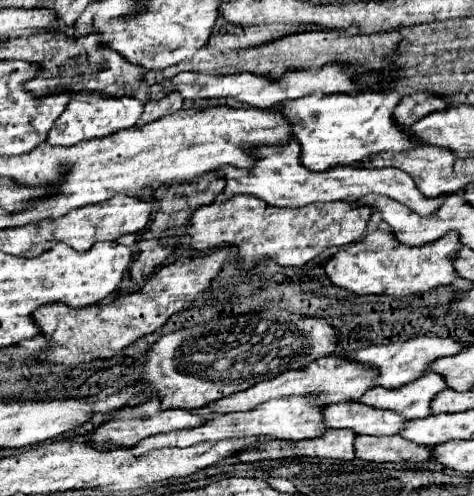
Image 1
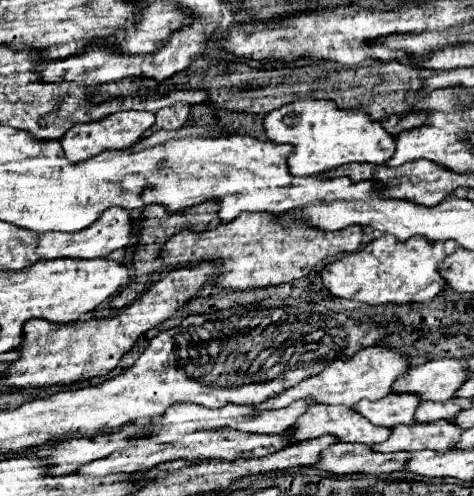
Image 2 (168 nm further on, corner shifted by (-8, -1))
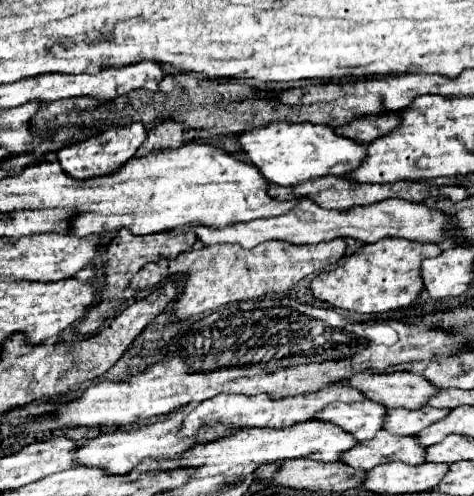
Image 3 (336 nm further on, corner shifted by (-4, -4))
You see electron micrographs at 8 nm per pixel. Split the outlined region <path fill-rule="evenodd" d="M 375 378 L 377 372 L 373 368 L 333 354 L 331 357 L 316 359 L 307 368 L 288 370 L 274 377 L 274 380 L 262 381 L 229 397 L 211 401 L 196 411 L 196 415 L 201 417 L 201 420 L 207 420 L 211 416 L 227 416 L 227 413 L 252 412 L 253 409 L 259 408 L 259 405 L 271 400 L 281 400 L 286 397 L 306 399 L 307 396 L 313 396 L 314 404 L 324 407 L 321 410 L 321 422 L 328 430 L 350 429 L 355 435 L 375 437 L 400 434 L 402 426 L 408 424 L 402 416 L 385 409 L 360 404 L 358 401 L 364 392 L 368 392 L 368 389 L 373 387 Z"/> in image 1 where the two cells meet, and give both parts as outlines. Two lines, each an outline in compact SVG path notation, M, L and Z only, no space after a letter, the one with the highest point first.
M333 354L331 357L321 357L309 364L307 368L299 370L288 370L287 372L274 377L274 380L262 381L249 389L211 401L205 407L196 411L201 420L207 420L211 416L227 416L227 413L252 412L259 408L259 405L271 400L281 400L286 397L307 396L314 397L314 404L327 406L334 403L358 401L364 392L373 387L377 372L373 368L357 364L355 361L345 360L345 357Z
M359 401L327 405L321 410L321 422L328 430L350 429L355 435L375 437L400 434L408 421L385 409L376 409Z

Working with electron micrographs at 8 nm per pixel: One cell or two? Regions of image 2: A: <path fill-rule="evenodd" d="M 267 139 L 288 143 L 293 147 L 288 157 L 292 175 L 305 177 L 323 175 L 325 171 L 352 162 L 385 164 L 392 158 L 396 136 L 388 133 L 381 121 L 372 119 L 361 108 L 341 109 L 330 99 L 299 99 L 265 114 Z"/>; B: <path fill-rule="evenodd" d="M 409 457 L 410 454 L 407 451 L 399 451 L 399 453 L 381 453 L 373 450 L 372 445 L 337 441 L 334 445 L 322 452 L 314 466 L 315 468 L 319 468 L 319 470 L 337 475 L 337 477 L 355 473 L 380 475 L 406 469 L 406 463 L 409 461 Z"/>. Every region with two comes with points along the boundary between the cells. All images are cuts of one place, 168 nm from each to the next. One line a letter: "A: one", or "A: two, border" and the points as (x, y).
A: one
B: one

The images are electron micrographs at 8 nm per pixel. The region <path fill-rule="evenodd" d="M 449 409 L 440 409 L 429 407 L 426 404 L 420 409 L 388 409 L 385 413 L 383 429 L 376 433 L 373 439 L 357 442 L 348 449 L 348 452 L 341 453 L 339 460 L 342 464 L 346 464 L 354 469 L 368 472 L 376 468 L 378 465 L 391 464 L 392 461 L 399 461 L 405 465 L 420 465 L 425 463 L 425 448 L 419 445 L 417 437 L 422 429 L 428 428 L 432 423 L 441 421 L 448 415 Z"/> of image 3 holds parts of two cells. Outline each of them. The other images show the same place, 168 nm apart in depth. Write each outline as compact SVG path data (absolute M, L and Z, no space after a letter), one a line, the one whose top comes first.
M429 407L420 409L388 409L385 413L383 428L389 433L401 436L415 436L432 423L441 421L448 415L449 409Z
M381 429L373 439L357 442L341 453L339 460L354 469L368 472L378 465L399 461L405 465L425 463L425 448L419 445L415 436L401 436Z

